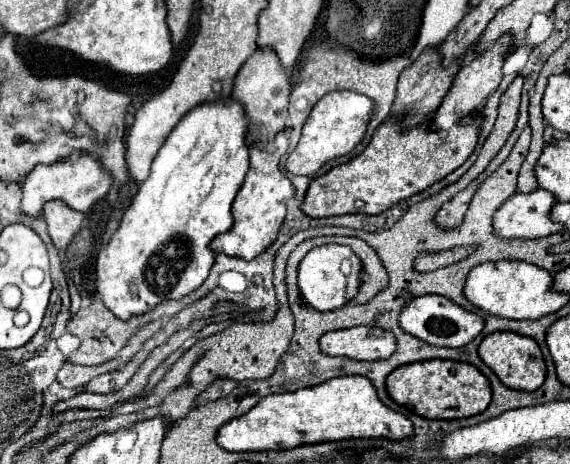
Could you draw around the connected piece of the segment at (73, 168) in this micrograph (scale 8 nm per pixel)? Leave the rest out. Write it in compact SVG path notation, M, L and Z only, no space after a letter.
M82 152L80 158L76 160L66 158L56 164L40 164L40 166L34 166L34 170L28 172L28 176L24 178L22 210L28 216L40 216L42 206L48 200L58 198L58 200L64 200L70 208L78 212L86 212L96 200L106 196L106 192L110 190L110 184L112 184L112 176L100 170L100 158L96 158L96 154L90 154L90 152Z

